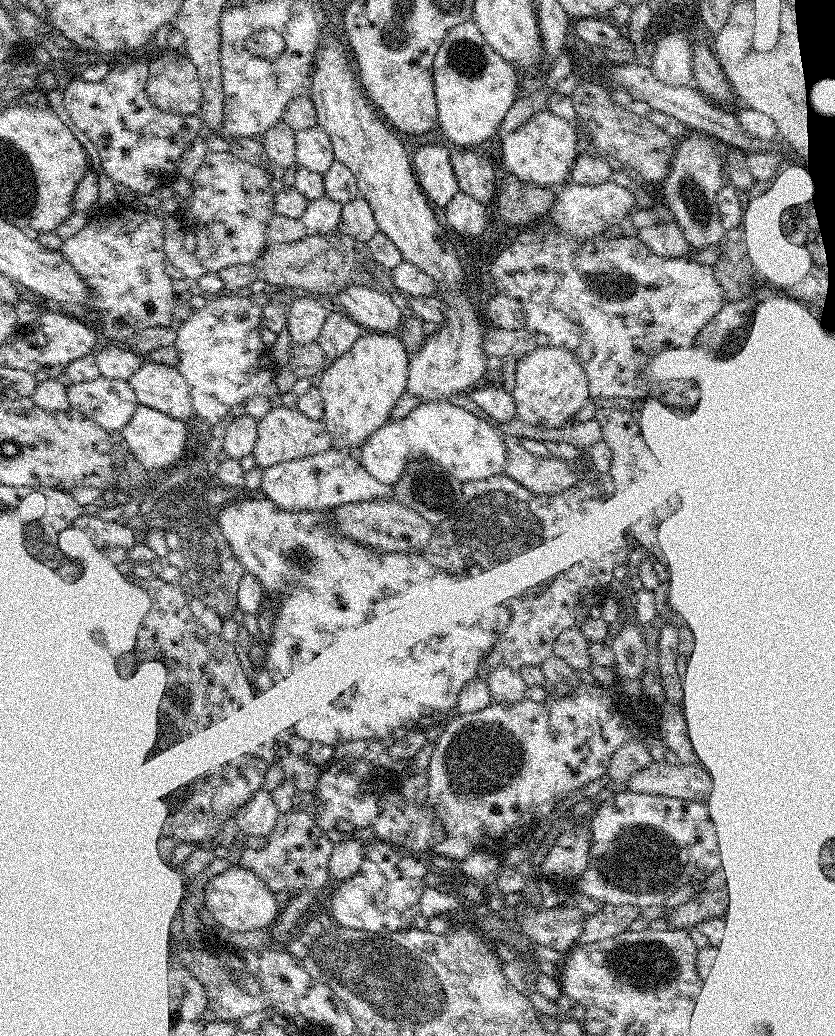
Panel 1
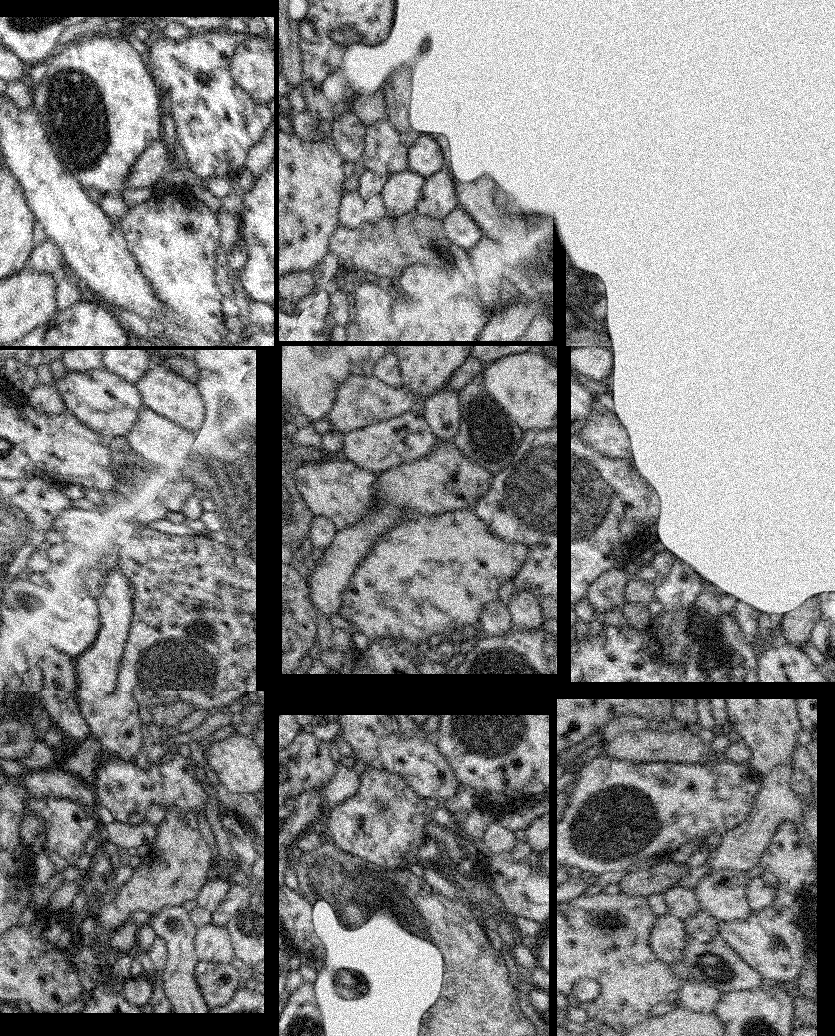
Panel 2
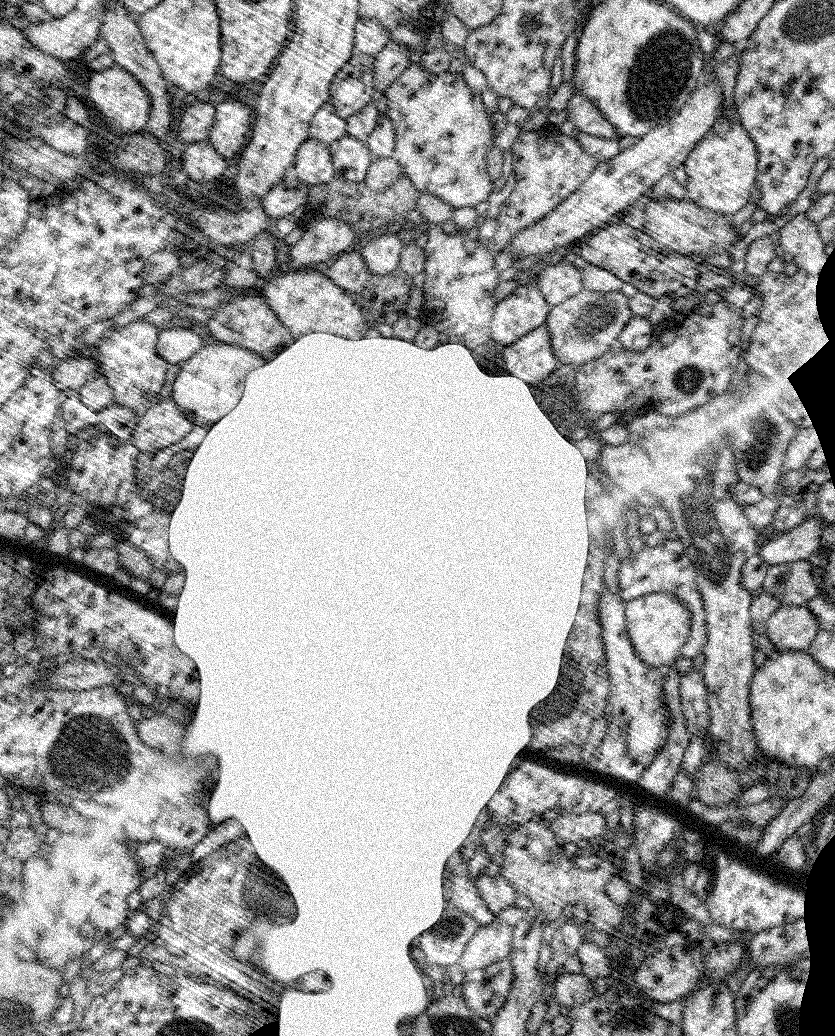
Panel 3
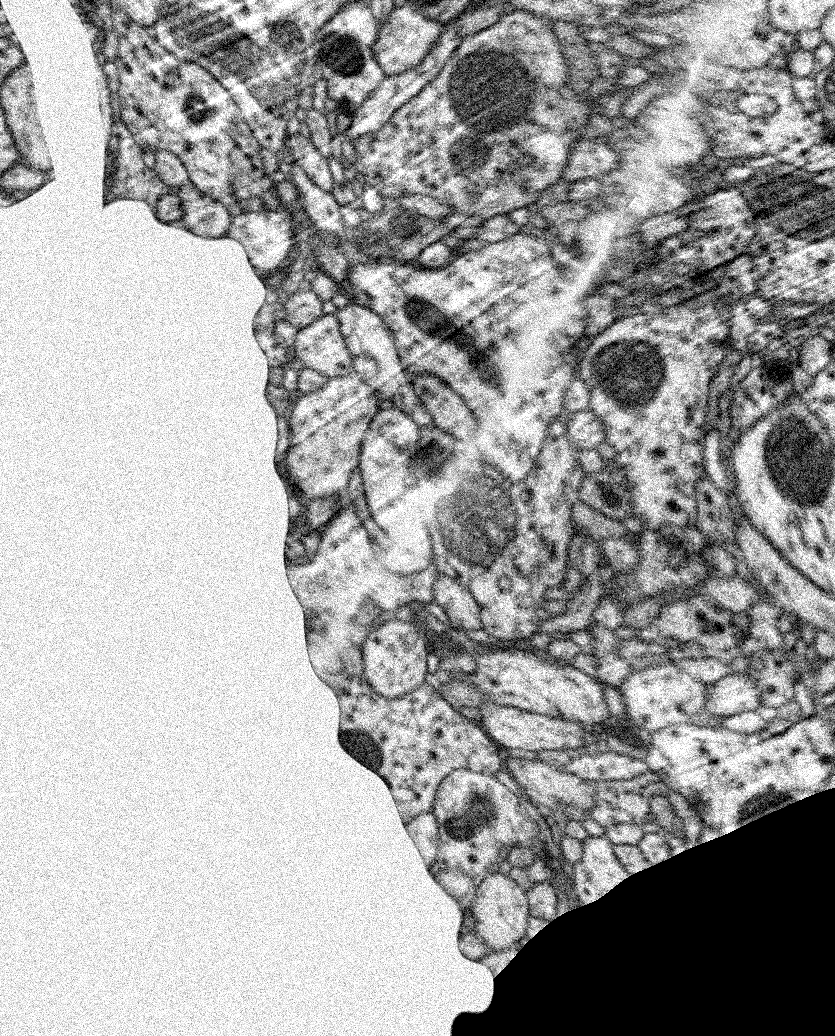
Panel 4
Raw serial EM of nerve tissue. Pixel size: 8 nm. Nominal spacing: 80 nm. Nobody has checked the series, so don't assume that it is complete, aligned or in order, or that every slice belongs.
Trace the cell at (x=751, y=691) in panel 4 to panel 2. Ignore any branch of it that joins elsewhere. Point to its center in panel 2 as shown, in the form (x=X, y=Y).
(x=803, y=612)

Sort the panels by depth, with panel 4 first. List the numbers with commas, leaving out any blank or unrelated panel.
4, 1, 2, 3

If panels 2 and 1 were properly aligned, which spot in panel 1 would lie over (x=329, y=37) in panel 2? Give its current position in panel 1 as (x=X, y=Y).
(x=249, y=49)

